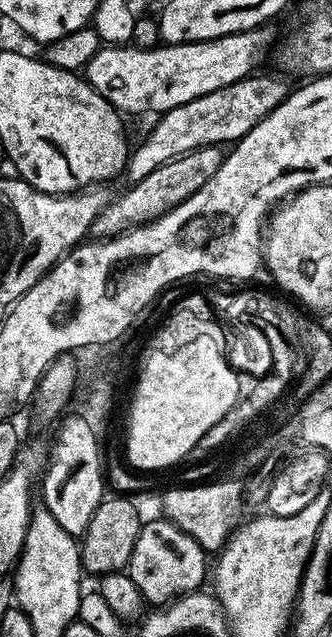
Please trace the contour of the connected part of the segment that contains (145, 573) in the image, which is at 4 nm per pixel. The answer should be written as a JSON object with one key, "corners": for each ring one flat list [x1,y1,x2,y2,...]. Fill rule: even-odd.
{"corners":[[167,518,141,523,140,533,134,542,134,554,128,559,127,573,134,578,134,586,149,605,167,606,189,592,197,591,204,580,204,571,210,564,204,561,206,551,188,533]]}

